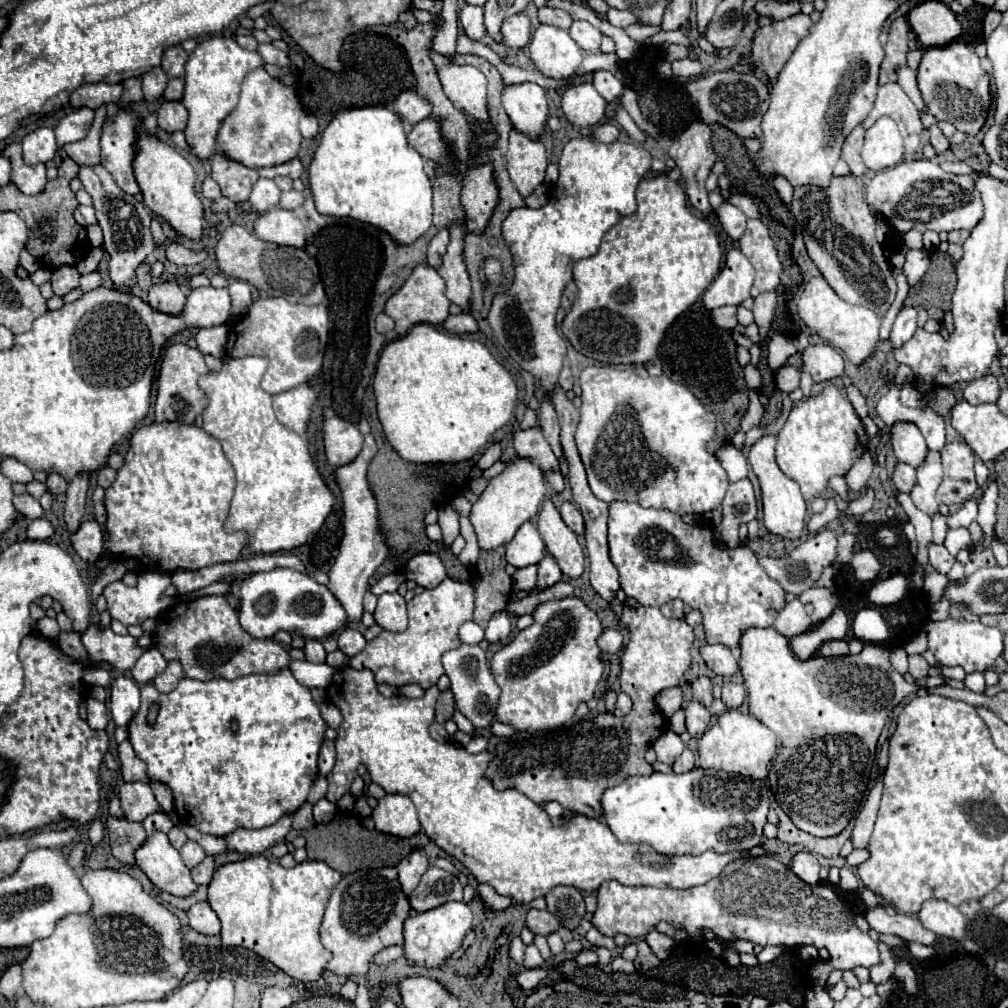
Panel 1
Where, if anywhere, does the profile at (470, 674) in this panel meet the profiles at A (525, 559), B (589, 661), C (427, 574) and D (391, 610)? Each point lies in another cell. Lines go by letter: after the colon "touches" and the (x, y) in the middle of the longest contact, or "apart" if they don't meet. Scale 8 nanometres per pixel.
A: apart
B: touches (497, 686)
C: apart
D: apart

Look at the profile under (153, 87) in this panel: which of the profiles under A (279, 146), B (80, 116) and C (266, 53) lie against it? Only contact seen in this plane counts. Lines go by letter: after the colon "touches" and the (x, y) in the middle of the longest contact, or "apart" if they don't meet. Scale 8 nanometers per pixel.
A: apart
B: apart
C: apart

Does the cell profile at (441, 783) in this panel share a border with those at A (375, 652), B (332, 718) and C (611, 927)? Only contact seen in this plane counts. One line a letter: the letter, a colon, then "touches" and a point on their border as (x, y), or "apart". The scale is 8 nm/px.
A: touches (366, 668)
B: touches (339, 712)
C: touches (676, 888)

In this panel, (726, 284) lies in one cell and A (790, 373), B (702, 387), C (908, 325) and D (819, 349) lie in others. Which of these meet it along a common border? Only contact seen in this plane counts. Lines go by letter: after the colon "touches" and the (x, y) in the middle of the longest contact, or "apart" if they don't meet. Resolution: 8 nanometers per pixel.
A: apart
B: touches (703, 305)
C: apart
D: apart

